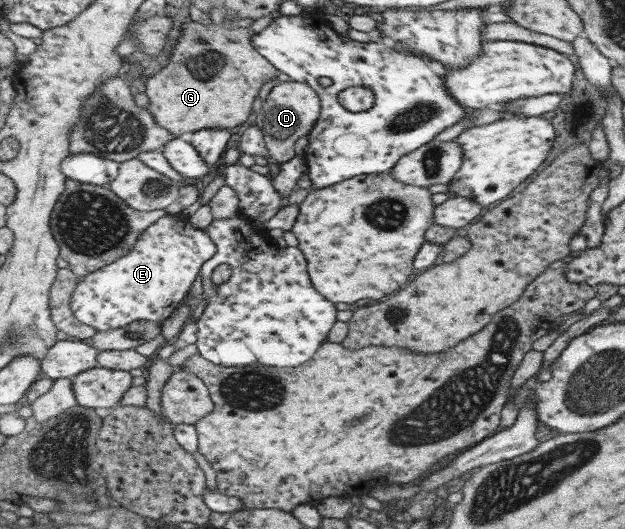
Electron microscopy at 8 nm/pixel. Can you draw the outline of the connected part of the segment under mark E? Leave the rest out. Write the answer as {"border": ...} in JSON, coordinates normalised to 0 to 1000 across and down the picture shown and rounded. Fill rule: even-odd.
{"border":[[[288,401],[282,405],[277,412],[274,405],[264,405],[261,412],[256,412],[243,429],[238,429],[235,437],[229,439],[226,446],[222,446],[222,454],[219,454],[218,469],[206,476],[203,484],[197,484],[197,488],[187,491],[187,495],[181,495],[181,499],[166,503],[152,514],[146,514],[139,522],[133,522],[131,529],[123,541],[120,556],[117,556],[115,567],[115,584],[117,590],[122,592],[123,603],[130,605],[130,609],[141,612],[142,616],[152,618],[157,626],[178,626],[186,620],[197,620],[206,616],[210,611],[216,611],[219,607],[227,609],[253,609],[259,611],[267,605],[267,601],[274,601],[274,594],[291,577],[293,567],[296,567],[296,560],[302,556],[302,548],[309,544],[309,537],[318,524],[323,505],[333,491],[338,491],[341,484],[347,480],[347,461],[341,456],[339,446],[333,440],[330,433],[312,431],[312,427],[306,427],[306,420],[302,420],[302,408],[296,405],[296,401]]]}

